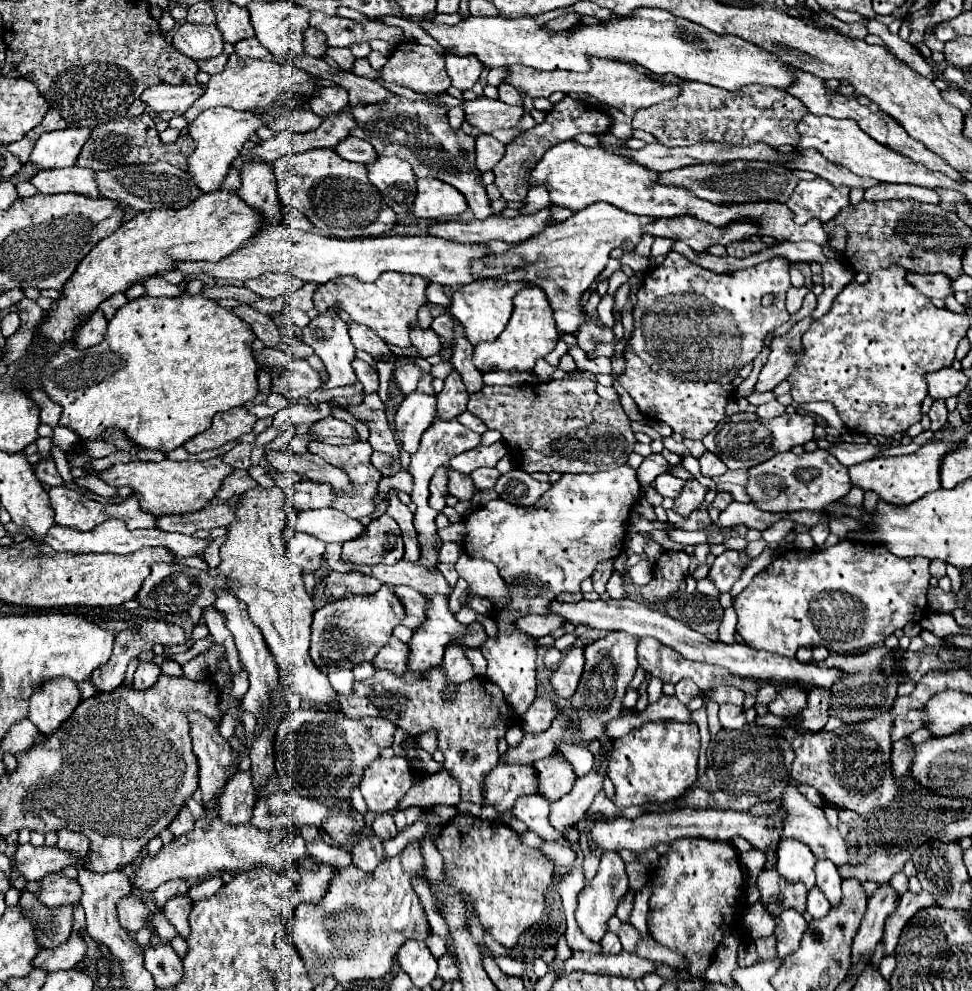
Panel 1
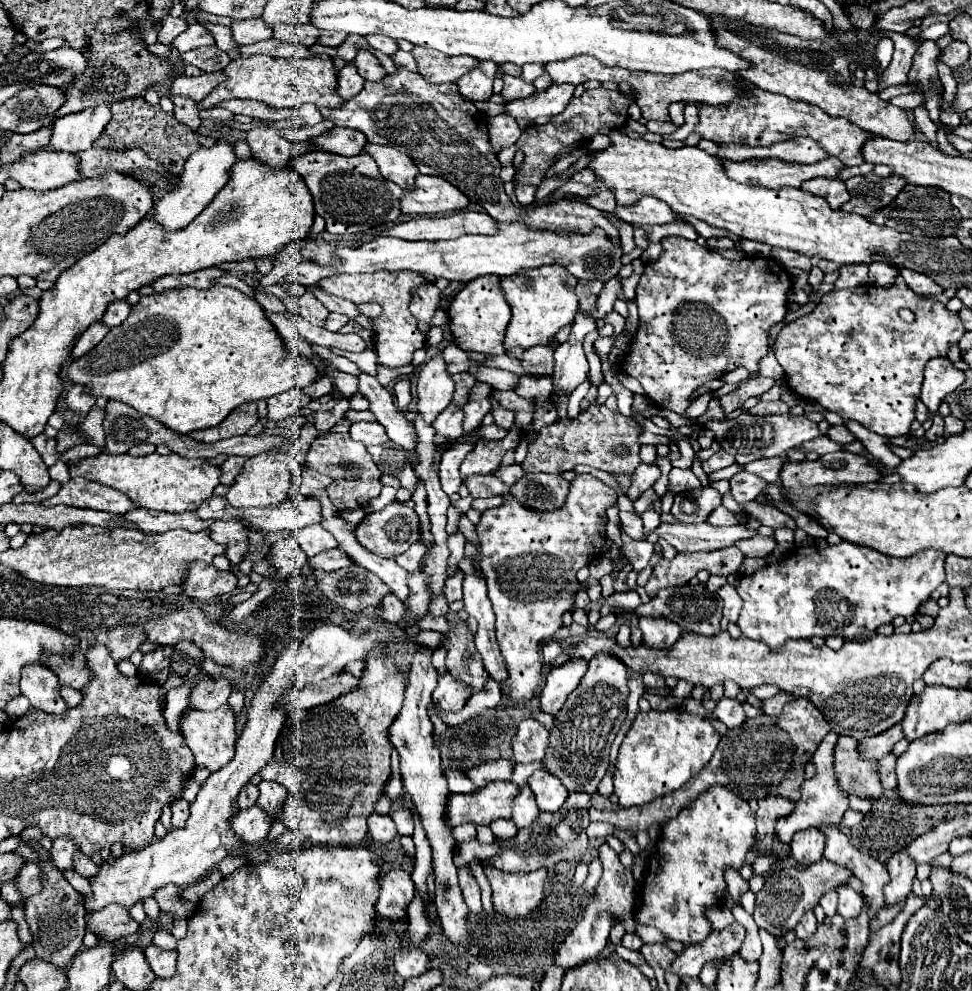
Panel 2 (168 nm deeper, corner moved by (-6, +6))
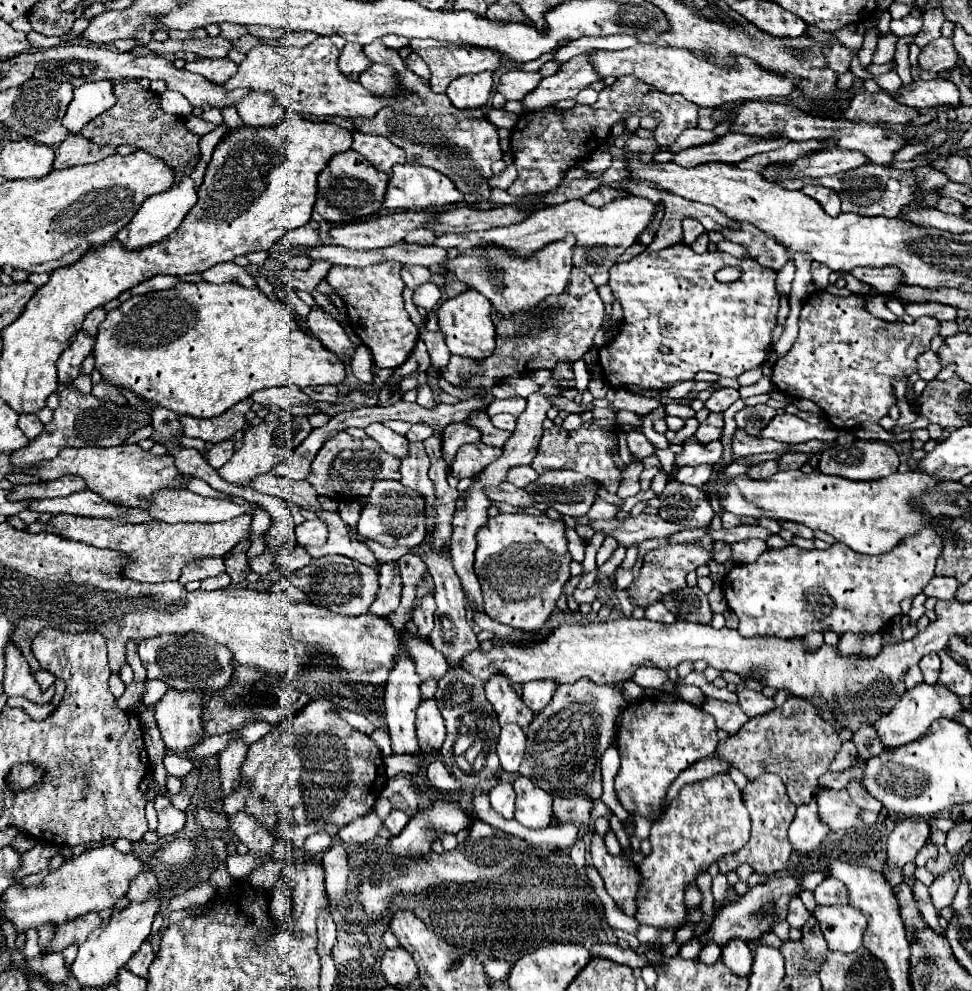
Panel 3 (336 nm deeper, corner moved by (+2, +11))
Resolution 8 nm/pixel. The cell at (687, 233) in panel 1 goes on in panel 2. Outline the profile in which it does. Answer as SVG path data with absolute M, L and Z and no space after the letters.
M647 197L645 201L639 201L639 205L635 207L619 207L615 211L617 217L621 217L627 223L647 223L647 225L665 225L665 223L675 223L675 221L683 221L677 213L673 213L665 203Z

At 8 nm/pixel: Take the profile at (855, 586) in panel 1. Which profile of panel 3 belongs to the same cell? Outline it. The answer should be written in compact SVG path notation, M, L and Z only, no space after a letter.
M923 528L919 530L915 536L907 536L903 538L891 552L885 552L885 554L879 554L879 556L865 556L865 554L859 554L859 552L853 552L849 546L837 542L833 544L831 548L827 550L803 550L803 548L797 548L797 546L787 546L787 548L781 548L781 550L765 550L755 562L751 564L739 564L735 566L729 574L725 574L723 578L723 594L727 598L727 604L729 608L737 614L739 618L739 634L743 638L753 638L753 636L777 636L777 638L803 638L807 636L809 632L835 632L837 636L843 636L845 632L853 632L853 634L875 634L875 632L881 632L887 628L887 624L897 616L901 614L901 608L899 608L899 602L903 598L913 598L921 592L921 588L933 578L935 574L935 560L937 556L941 554L941 538L929 530L929 528Z

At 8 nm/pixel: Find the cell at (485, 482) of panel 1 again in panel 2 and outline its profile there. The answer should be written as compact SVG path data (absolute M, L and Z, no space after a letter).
M507 465L507 467L499 467L495 471L495 475L505 483L505 485L513 485L519 477L523 477L523 469L521 465Z

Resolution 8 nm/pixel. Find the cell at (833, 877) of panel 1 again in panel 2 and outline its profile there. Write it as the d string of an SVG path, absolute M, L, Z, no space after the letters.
M841 883L837 887L837 895L839 895L839 905L837 905L837 913L841 917L857 917L857 913L861 911L861 895L857 891L853 891L847 883Z

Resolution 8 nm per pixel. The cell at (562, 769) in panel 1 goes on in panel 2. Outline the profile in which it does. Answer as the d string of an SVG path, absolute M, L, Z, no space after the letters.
M539 769L529 777L529 787L537 797L537 805L541 811L557 811L569 797L569 791L561 783L561 779L545 769Z

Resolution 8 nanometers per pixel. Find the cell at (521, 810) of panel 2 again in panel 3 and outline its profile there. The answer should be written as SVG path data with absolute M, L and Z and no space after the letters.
M509 782L493 786L489 792L489 802L497 814L501 814L507 820L513 818L513 786Z

